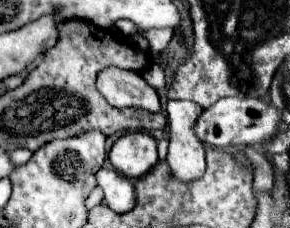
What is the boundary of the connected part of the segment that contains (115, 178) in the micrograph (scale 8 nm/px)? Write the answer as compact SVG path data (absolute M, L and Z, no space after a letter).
M100 168L96 172L96 182L104 190L104 198L114 212L128 212L134 208L134 186L128 178L118 174L116 170Z

